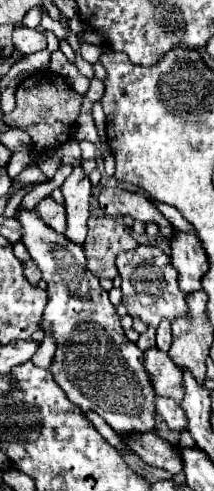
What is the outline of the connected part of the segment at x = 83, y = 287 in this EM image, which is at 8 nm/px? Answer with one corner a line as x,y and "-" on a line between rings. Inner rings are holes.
18,207
16,221
22,225
22,243
34,263
42,269
42,279
48,283
48,305
44,309
42,329
56,337
58,349
50,367
54,381
64,389
68,399
84,413
96,411
118,433
152,431
154,421
154,387
142,365
144,353
124,337
120,317
86,267
84,249
66,241
66,235
56,233
46,225
36,209

